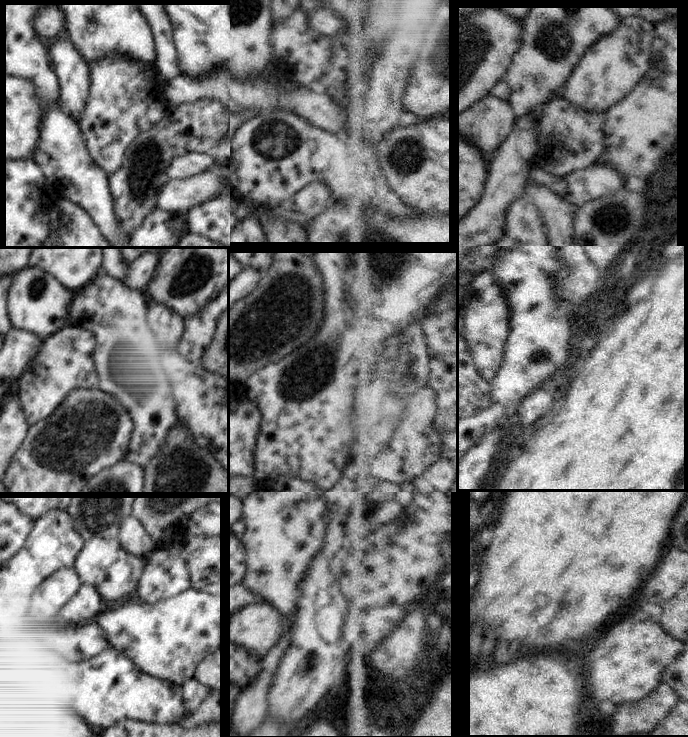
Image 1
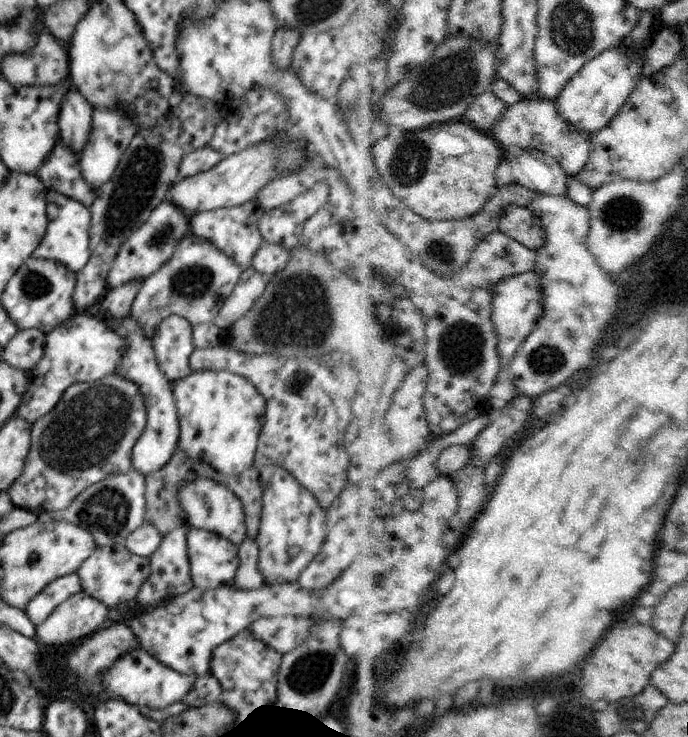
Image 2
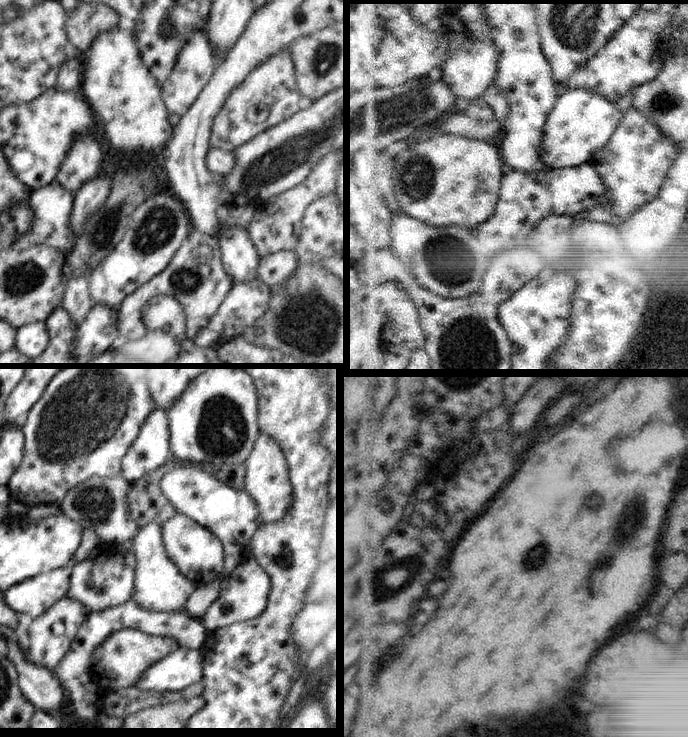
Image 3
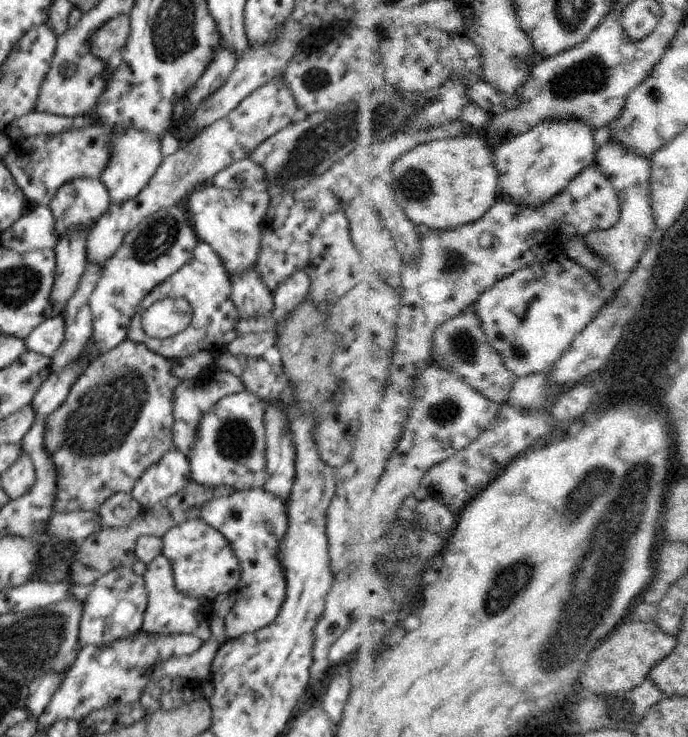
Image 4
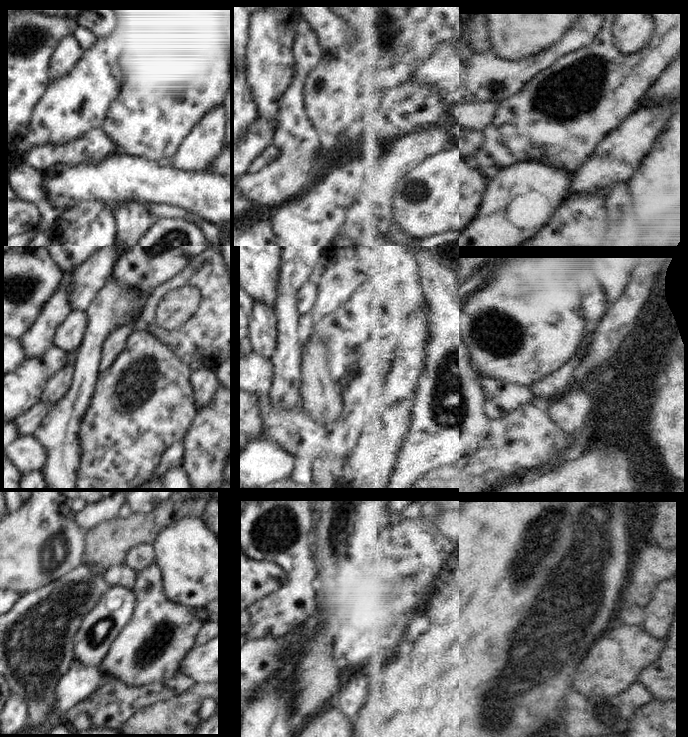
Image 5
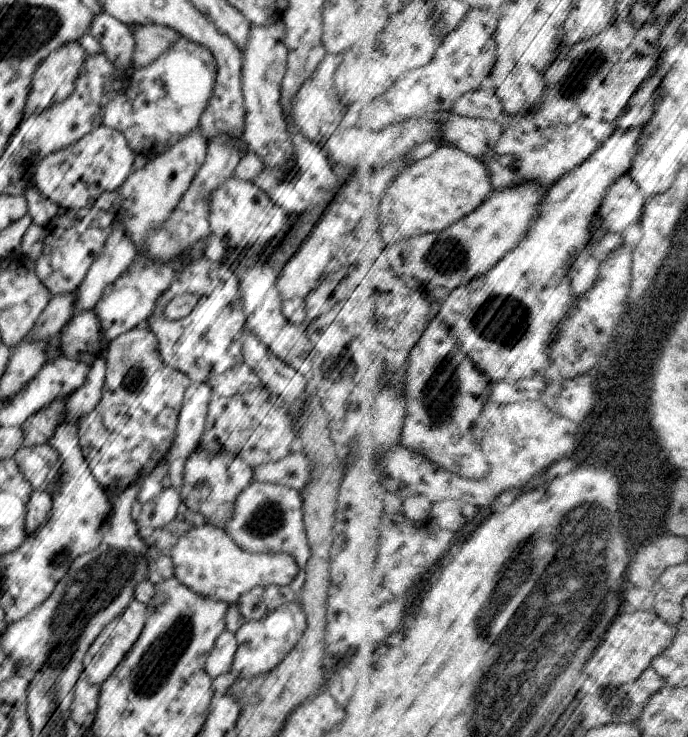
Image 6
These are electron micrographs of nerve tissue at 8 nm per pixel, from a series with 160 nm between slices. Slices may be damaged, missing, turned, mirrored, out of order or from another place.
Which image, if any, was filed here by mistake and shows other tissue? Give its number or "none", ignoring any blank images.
none

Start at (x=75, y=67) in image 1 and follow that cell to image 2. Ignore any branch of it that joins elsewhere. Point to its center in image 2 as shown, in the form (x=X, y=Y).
(x=75, y=114)

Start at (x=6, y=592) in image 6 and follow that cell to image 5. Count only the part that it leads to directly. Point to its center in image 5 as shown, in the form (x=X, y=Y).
(x=31, y=548)

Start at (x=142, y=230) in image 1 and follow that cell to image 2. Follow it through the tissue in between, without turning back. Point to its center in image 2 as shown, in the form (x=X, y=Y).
(x=148, y=250)

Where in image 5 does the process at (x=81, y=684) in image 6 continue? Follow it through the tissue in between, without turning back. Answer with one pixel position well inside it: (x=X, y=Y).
(x=108, y=708)

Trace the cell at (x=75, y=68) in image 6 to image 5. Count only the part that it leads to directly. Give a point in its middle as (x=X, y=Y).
(x=68, y=52)

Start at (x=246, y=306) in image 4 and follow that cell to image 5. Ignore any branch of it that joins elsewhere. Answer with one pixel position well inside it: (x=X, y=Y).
(x=263, y=324)

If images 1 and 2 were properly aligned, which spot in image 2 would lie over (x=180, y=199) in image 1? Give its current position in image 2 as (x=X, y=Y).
(x=174, y=194)

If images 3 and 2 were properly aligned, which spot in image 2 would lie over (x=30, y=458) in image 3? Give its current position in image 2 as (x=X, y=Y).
(x=38, y=468)

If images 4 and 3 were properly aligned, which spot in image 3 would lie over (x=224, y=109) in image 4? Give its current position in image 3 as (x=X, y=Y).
(x=222, y=103)

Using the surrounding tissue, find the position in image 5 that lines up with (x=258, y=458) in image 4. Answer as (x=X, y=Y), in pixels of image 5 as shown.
(x=268, y=454)

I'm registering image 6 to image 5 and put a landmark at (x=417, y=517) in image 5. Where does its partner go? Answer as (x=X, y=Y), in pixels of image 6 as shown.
(x=406, y=508)

